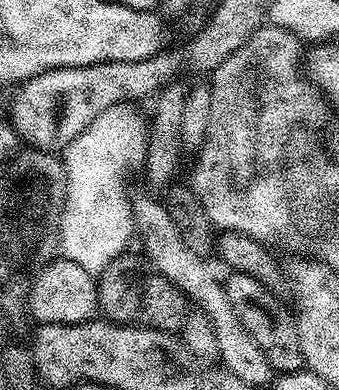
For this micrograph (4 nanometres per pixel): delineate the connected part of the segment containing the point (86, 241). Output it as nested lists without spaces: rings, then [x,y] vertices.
[[[131,103],[109,107],[104,113],[97,115],[97,119],[93,119],[93,123],[89,123],[89,127],[85,127],[85,131],[81,131],[81,135],[77,135],[73,139],[73,143],[69,143],[61,153],[61,160],[67,172],[67,197],[63,201],[63,215],[59,218],[57,245],[60,250],[63,248],[62,256],[66,258],[66,260],[72,261],[73,263],[81,263],[81,267],[85,267],[85,271],[89,271],[93,275],[97,275],[103,271],[113,258],[119,256],[120,253],[128,248],[127,233],[115,222],[125,221],[125,223],[127,223],[132,220],[132,198],[126,193],[127,185],[123,182],[123,176],[125,176],[134,165],[136,168],[136,166],[147,158],[147,139],[149,136],[148,128],[145,126],[145,117],[142,117],[135,109],[138,108]]]

